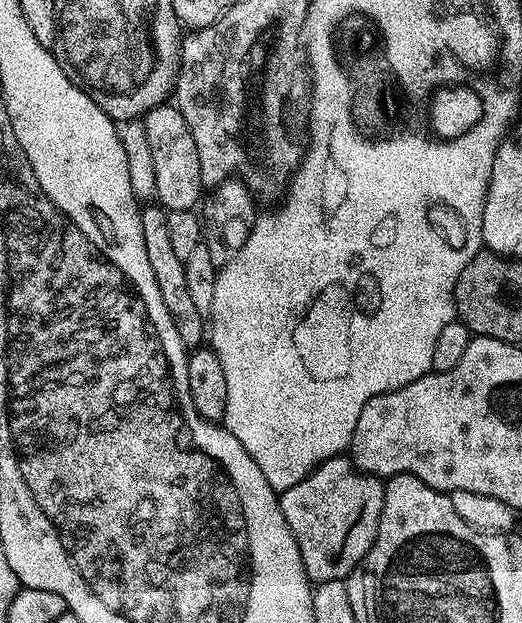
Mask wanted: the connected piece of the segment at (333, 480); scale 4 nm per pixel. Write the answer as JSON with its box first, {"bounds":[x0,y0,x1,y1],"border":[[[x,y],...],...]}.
{"bounds":[280,455,385,585],"border":[[[338,455],[322,462],[306,475],[295,487],[280,494],[283,519],[291,527],[291,535],[301,552],[303,567],[310,582],[322,585],[328,581],[345,581],[355,566],[367,555],[373,546],[373,540],[379,527],[385,498],[385,481],[372,474],[365,473],[348,456]]]}

